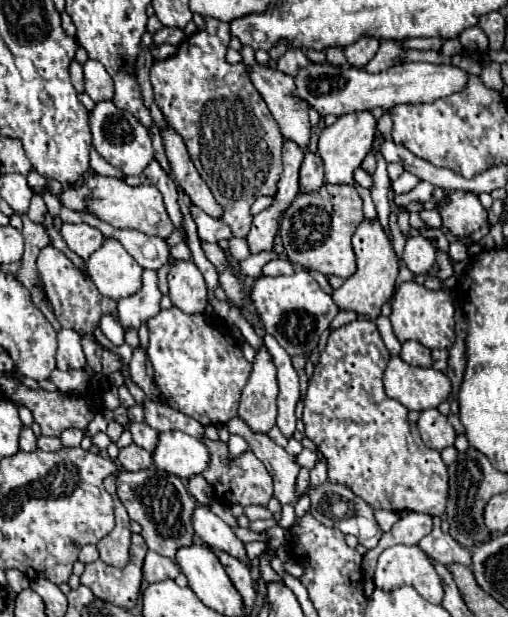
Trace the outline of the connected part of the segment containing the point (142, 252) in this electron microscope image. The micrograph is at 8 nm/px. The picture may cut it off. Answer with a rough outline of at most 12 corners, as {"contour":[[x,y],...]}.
{"contour":[[60,210],[64,222],[86,222],[116,238],[142,266],[158,270],[168,260],[162,238],[120,230],[92,214]]}

